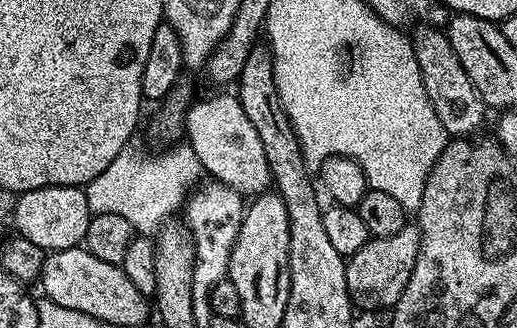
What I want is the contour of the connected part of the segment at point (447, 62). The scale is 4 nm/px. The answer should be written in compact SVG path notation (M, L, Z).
M419 26L414 29L415 36L413 35L413 43L415 46L415 57L417 58L417 66L421 66L421 82L425 82L425 94L429 94L429 102L433 102L433 111L437 113L437 118L441 118L441 126L447 131L448 137L451 138L471 138L476 135L475 132L483 124L483 119L489 115L489 109L486 104L483 103L481 94L477 94L477 86L473 86L473 82L469 82L469 74L465 74L465 69L461 67L460 60L457 59L457 53L453 51L453 46L449 42L446 31L440 30L439 32L435 28L423 28L427 26Z

